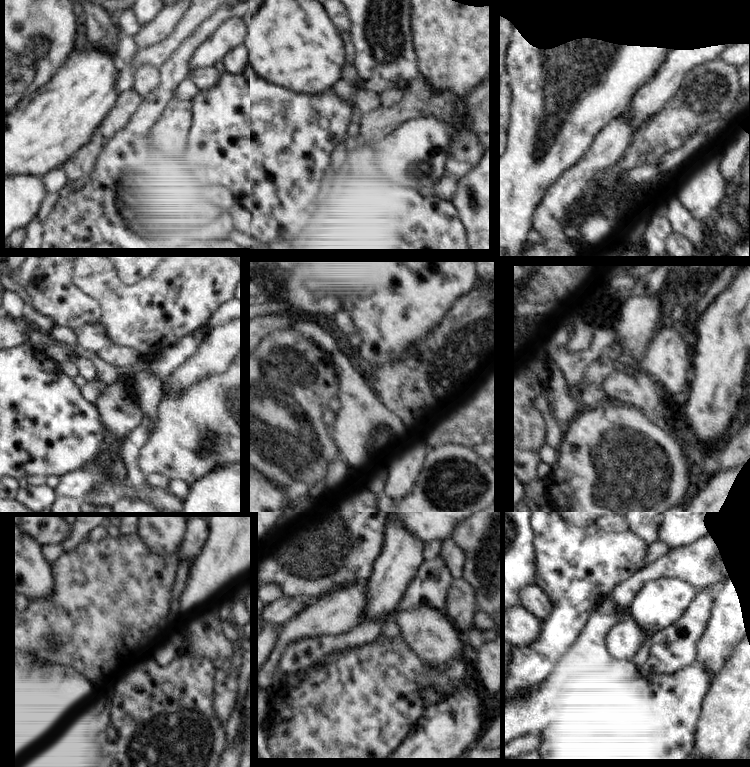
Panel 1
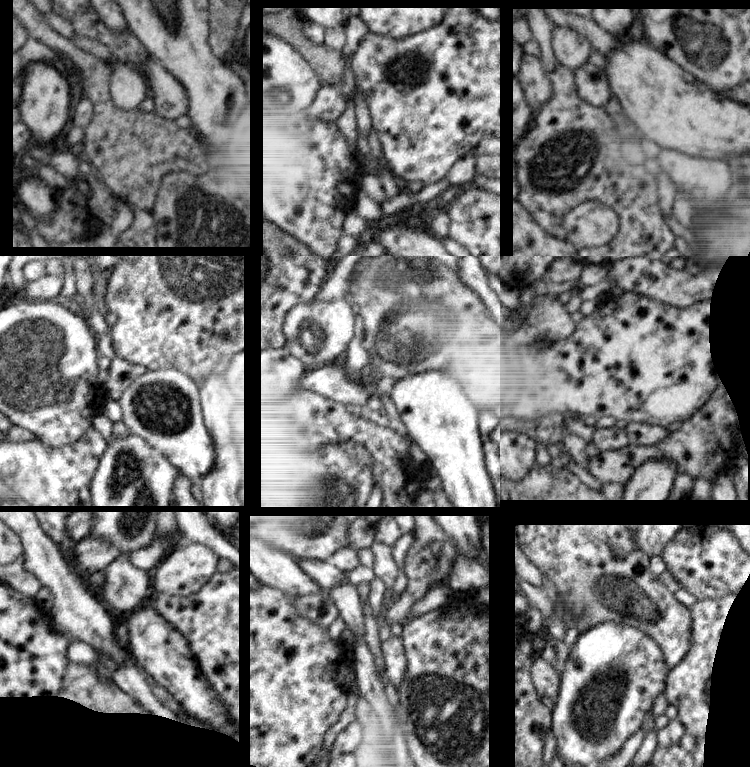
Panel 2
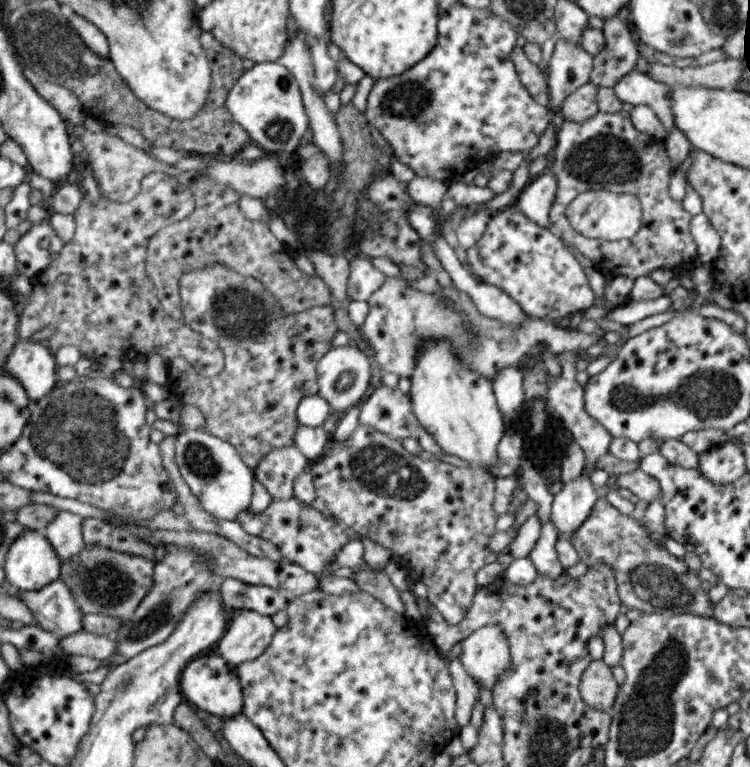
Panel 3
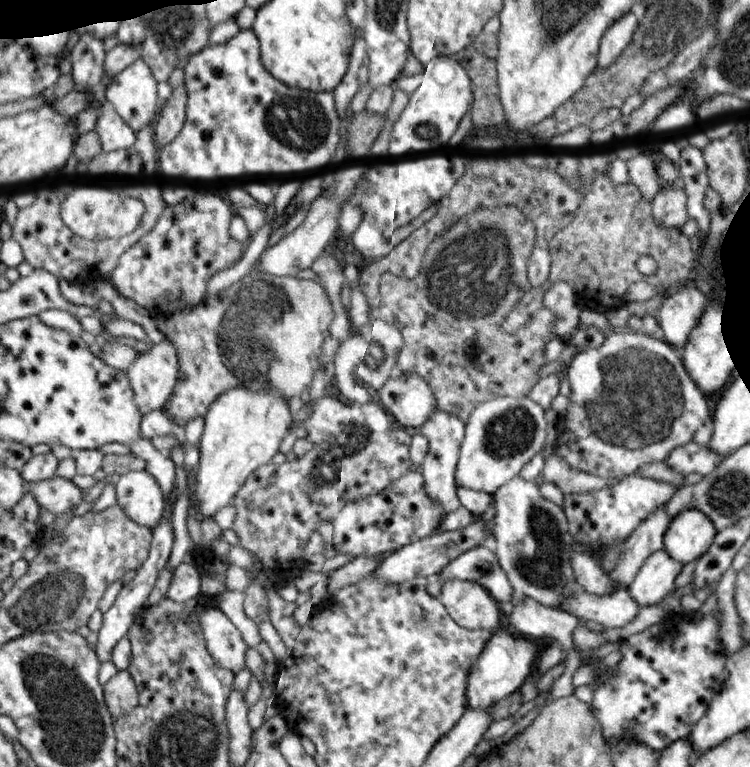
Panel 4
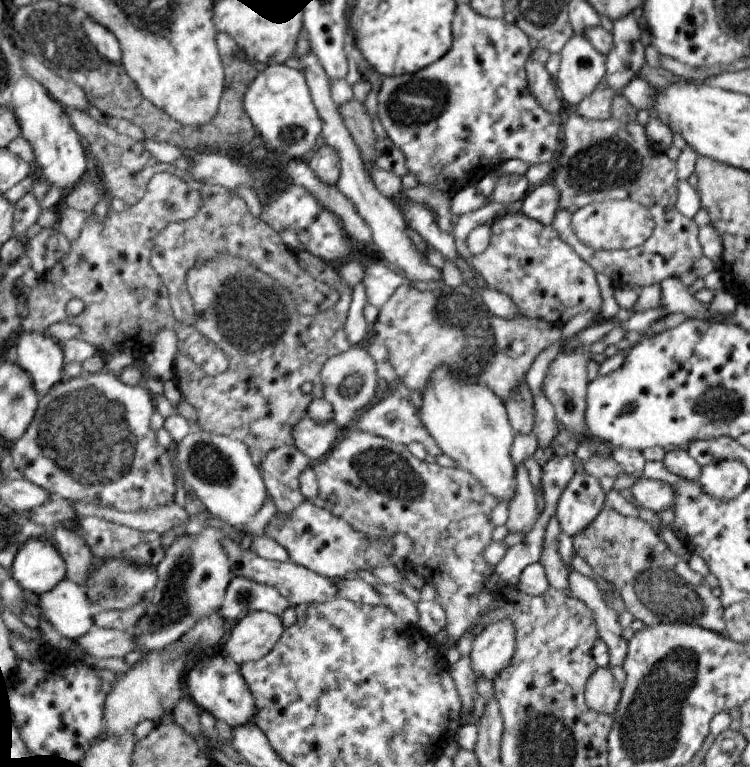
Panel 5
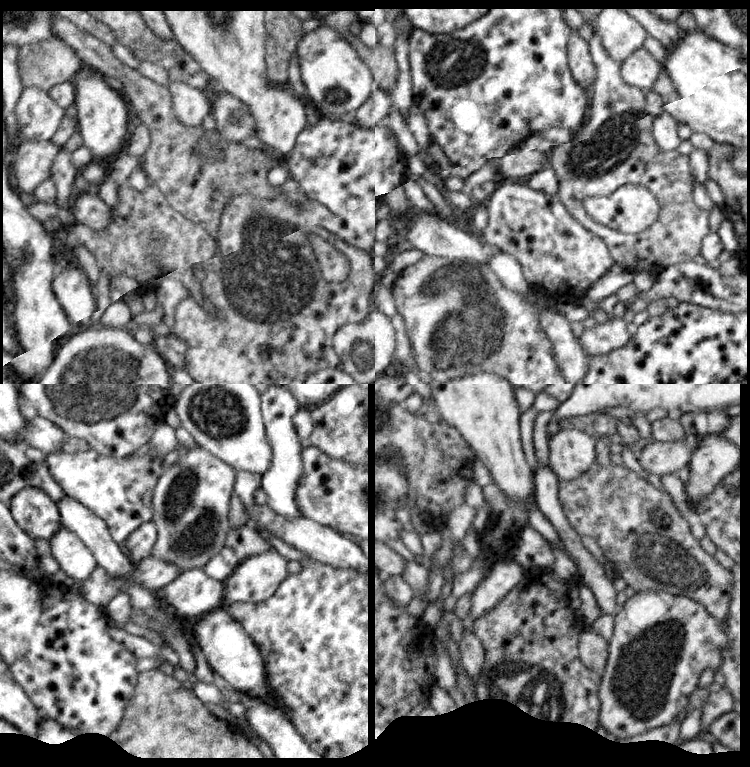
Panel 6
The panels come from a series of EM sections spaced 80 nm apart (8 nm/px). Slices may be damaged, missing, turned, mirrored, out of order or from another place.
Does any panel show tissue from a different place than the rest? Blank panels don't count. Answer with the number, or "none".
none

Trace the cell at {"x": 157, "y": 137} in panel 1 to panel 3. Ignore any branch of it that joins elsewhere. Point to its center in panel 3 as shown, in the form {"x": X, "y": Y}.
{"x": 529, "y": 75}

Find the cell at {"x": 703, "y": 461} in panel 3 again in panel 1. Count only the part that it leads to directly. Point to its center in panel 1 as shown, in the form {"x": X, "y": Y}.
{"x": 22, "y": 562}

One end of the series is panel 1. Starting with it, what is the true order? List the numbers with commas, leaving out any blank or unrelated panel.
1, 2, 6, 4, 5, 3

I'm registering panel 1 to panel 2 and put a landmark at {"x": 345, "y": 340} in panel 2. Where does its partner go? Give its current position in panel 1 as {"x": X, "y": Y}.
{"x": 342, "y": 446}

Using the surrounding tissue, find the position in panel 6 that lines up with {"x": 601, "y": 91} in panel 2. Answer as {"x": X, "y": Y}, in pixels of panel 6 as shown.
{"x": 651, "y": 72}

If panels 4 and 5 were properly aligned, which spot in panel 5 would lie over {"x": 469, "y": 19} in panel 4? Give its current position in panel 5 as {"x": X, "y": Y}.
{"x": 248, "y": 30}

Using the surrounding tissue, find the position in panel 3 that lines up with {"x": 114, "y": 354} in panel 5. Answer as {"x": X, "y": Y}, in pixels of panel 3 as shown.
{"x": 106, "y": 354}

